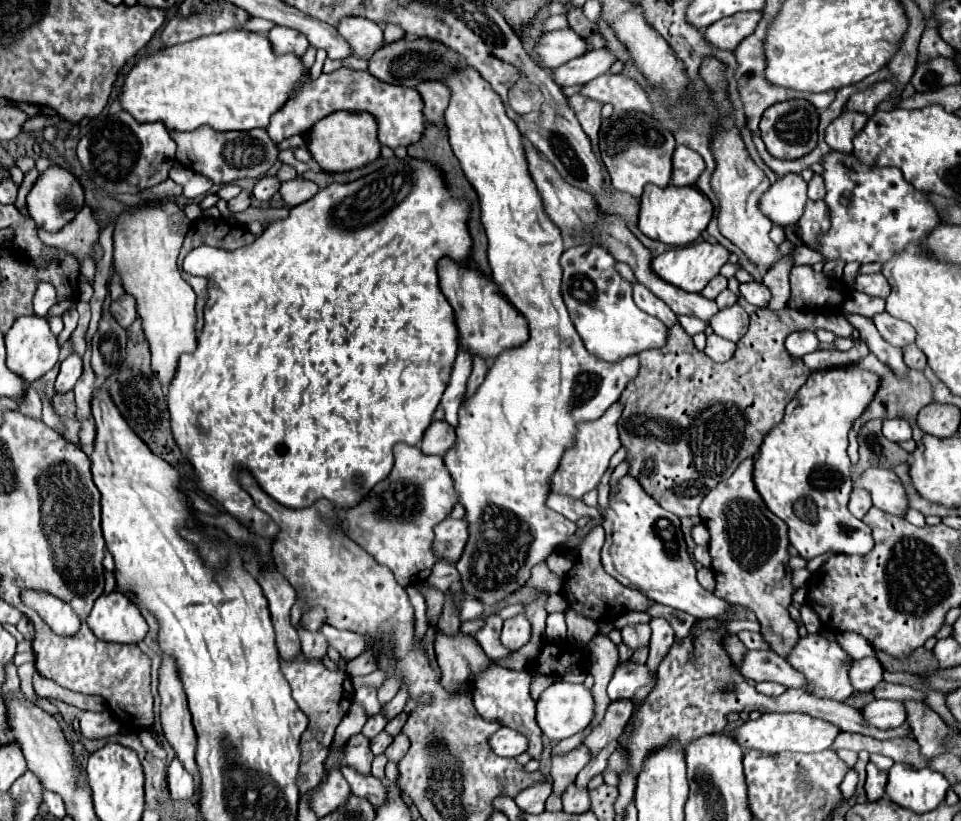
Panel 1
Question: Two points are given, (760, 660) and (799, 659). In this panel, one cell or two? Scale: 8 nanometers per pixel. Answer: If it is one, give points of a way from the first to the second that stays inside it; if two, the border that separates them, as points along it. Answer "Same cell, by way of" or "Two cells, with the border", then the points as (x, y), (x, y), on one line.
Two cells, with the border (786, 658), (786, 661), (790, 663), (790, 665), (794, 667), (796, 671), (801, 671), (806, 676), (809, 686), (811, 686), (811, 692)

